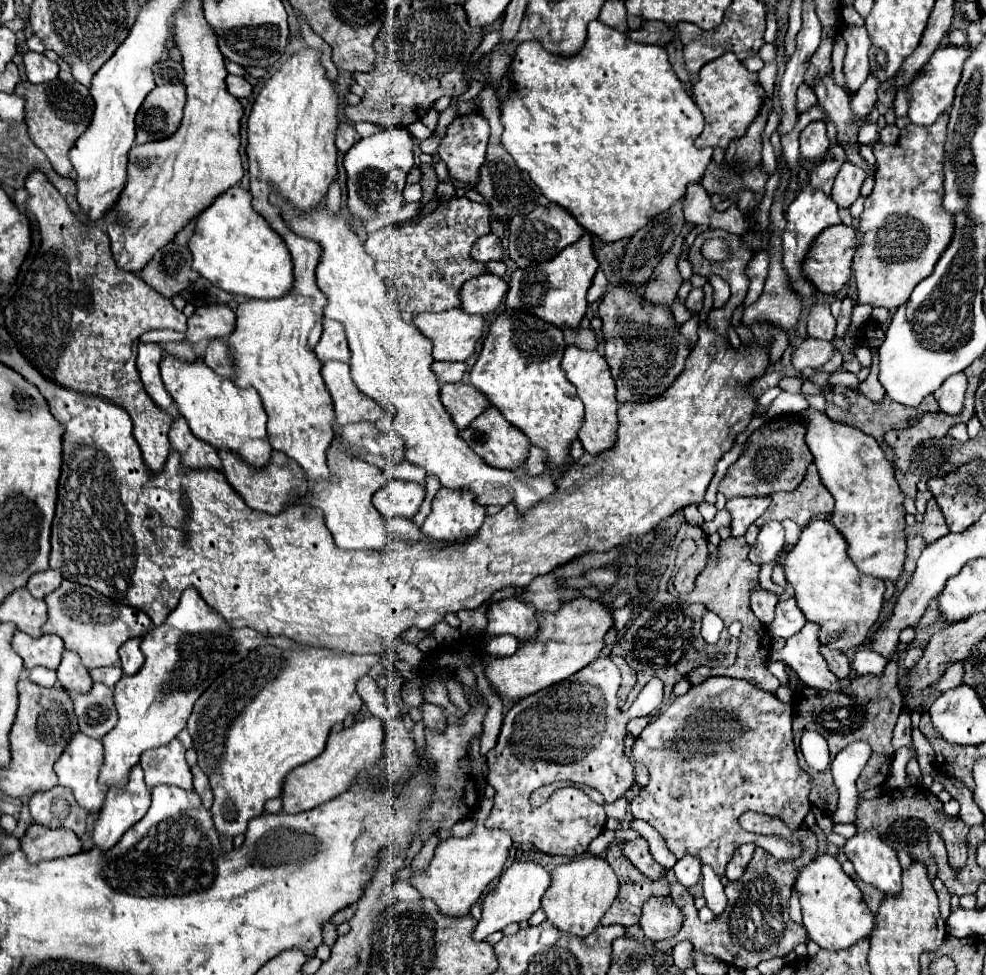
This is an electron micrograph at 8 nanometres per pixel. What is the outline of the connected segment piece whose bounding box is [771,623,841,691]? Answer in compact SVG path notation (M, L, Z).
M805 623L805 627L787 639L785 647L771 651L771 661L781 661L791 667L797 677L819 691L839 691L839 679L827 669L825 659L819 655L819 625Z

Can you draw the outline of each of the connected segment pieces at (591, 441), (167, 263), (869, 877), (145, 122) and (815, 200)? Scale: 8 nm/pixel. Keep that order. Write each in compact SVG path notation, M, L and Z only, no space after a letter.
M567 347L563 361L561 361L561 369L565 371L567 379L577 387L577 395L581 397L583 405L585 405L585 417L583 417L583 425L579 429L579 441L583 443L583 449L587 453L601 453L613 447L613 443L617 441L617 427L619 427L619 419L617 419L617 399L615 399L615 379L611 377L611 369L607 365L607 359L603 355L599 355L595 349L593 351L585 351L579 347Z
M171 241L155 253L151 263L145 265L141 279L159 295L171 299L197 281L199 275L191 269L191 251Z
M857 833L845 841L841 851L865 883L875 885L889 895L897 895L901 891L901 865L897 855L879 839L877 833Z
M185 85L155 87L137 113L137 143L161 141L171 137L183 119Z
M805 185L797 197L793 199L793 203L787 207L785 211L785 217L787 217L787 227L785 227L785 233L783 233L783 265L791 277L791 283L793 283L793 289L799 293L801 301L807 303L807 305L813 305L817 299L815 299L815 287L803 277L801 273L801 265L805 261L805 255L809 251L809 245L813 243L813 239L827 227L831 225L839 225L841 219L837 215L837 205L831 197L827 197L825 193L821 193L821 189L815 189L811 185Z

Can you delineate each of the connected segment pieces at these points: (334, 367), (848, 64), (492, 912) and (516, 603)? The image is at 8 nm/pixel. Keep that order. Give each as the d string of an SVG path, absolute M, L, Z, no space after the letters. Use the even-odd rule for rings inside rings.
M323 361L323 379L335 403L335 415L339 425L371 421L377 423L387 419L389 413L373 399L365 397L351 379L349 365L341 361Z
M847 27L843 33L843 39L847 41L847 53L843 63L845 89L849 97L853 97L869 75L867 53L871 47L871 37L867 35L865 27Z
M515 861L509 869L503 871L497 887L483 899L481 905L483 915L473 931L473 939L483 941L487 935L501 931L509 923L525 923L541 907L539 901L549 885L551 885L551 873L543 865L535 861Z
M517 597L493 601L487 607L487 629L485 637L497 637L509 633L517 637L517 641L535 639L539 621L535 609L527 605L527 601L519 601Z

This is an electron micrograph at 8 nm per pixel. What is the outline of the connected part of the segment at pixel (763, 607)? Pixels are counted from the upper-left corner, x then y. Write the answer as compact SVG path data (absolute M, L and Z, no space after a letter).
M755 587L751 593L751 609L757 615L757 619L763 625L771 625L775 619L775 605L779 601L779 595L775 595L773 591Z

